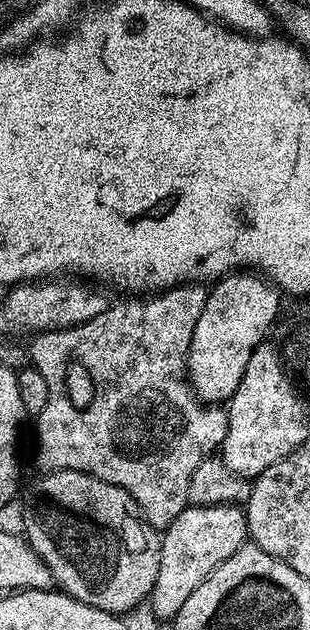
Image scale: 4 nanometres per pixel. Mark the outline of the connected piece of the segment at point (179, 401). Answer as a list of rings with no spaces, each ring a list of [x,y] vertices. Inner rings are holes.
[[[182,284],[170,286],[160,292],[149,292],[144,296],[129,296],[126,302],[114,301],[99,316],[81,322],[78,326],[63,326],[60,329],[42,330],[32,335],[33,343],[28,343],[27,358],[31,366],[43,374],[43,379],[49,385],[47,404],[41,414],[35,418],[37,423],[37,462],[41,468],[54,470],[85,470],[94,474],[99,480],[114,482],[123,488],[137,502],[141,517],[158,532],[163,532],[190,505],[189,489],[191,475],[203,459],[210,457],[220,447],[221,441],[227,436],[229,411],[221,404],[206,404],[198,398],[192,386],[189,385],[185,361],[191,348],[191,336],[195,336],[195,324],[199,324],[199,312],[203,312],[206,287],[201,284]]]

